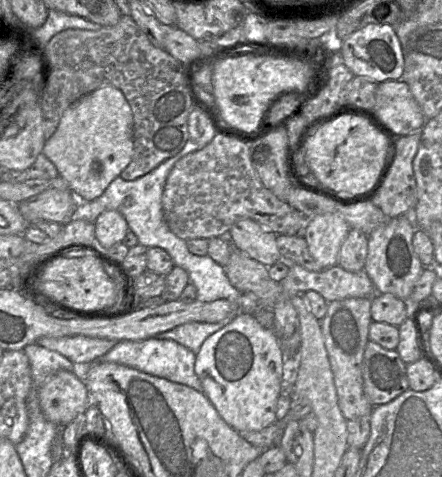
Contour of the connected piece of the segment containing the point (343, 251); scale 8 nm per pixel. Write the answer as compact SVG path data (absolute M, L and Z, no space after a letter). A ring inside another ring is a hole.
M351 228L341 245L338 264L348 272L364 269L368 254L368 235L363 231Z

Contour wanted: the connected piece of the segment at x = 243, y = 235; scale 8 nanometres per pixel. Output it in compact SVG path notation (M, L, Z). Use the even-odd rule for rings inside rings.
M250 218L237 220L230 229L232 245L270 267L281 259L277 235Z

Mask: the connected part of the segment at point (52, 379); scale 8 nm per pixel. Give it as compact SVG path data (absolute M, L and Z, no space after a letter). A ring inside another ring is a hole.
M62 370L50 376L40 388L39 401L48 421L66 426L86 411L90 392L79 372Z

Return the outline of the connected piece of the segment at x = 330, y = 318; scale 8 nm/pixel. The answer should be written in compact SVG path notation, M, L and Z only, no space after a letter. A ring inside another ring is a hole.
M347 298L329 302L327 313L320 323L334 376L338 406L343 416L346 420L370 417L374 406L364 393L362 364L364 351L369 341L369 327L372 323L371 298Z

